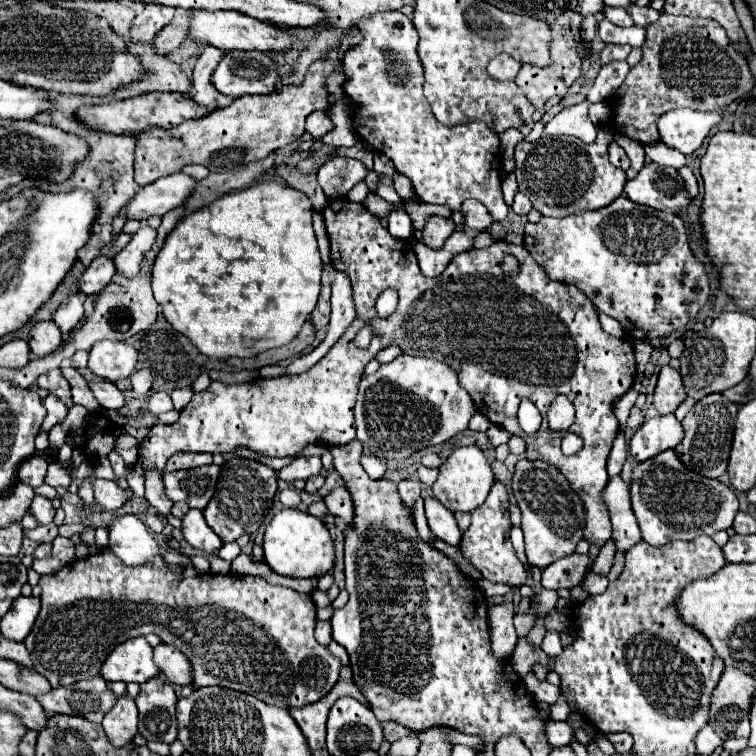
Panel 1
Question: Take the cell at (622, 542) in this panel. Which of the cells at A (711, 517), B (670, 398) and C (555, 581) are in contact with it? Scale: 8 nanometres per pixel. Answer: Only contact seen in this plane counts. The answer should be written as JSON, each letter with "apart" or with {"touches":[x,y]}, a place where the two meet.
{"A":{"touches":[633,512]},"B":"apart","C":"apart"}

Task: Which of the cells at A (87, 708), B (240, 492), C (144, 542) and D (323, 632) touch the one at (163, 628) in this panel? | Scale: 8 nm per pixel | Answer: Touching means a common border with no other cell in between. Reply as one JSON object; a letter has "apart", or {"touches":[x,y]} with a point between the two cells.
{"A":{"touches":[75,682]},"B":"apart","C":{"touches":[128,565]},"D":{"touches":[315,637]}}

